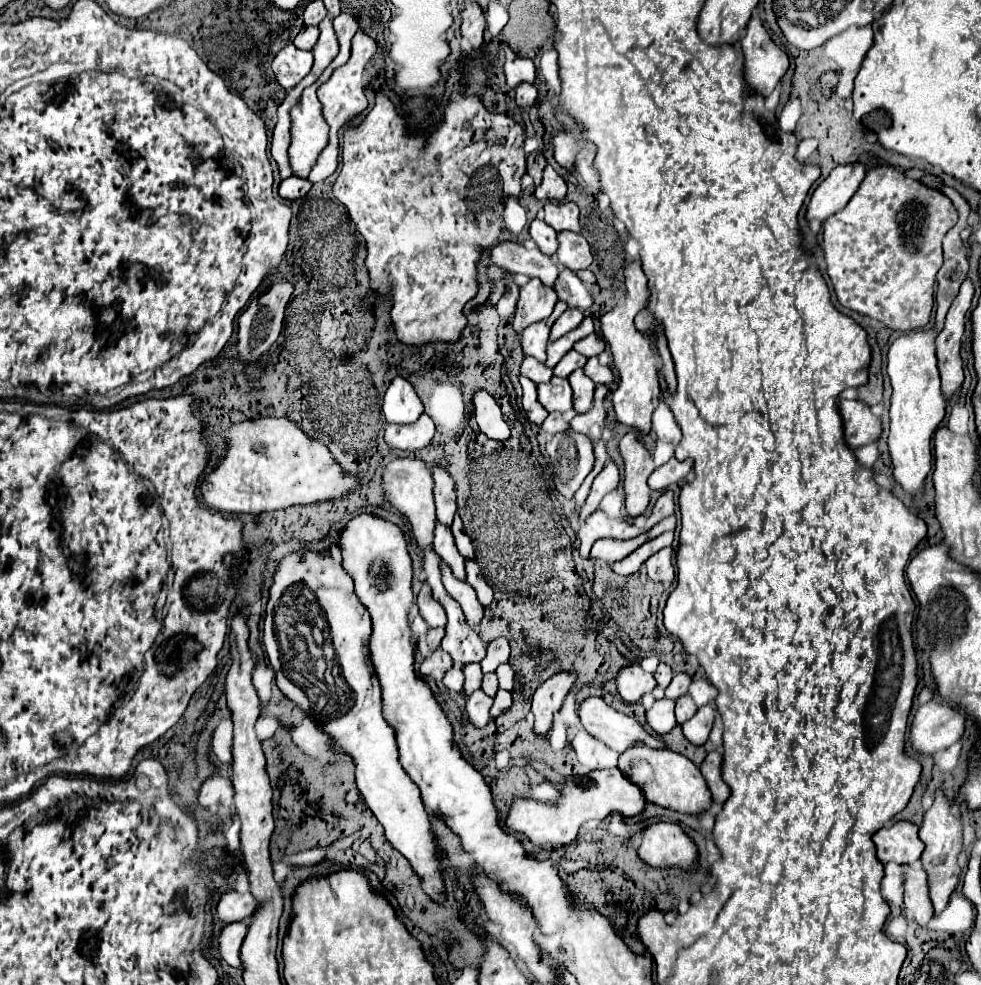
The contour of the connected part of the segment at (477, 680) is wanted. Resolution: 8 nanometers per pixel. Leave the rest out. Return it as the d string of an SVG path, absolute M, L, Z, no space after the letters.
M469 664L469 666L463 666L463 674L465 674L465 696L469 696L481 688L483 672L479 664Z

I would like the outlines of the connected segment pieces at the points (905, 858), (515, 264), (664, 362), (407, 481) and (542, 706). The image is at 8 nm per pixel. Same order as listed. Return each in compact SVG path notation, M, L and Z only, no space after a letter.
M895 822L891 828L881 828L873 842L877 846L877 858L881 864L913 864L921 858L925 844L919 840L919 828L911 822Z
M499 242L491 248L491 262L507 272L525 274L529 278L539 278L547 286L555 286L561 268L541 250L527 250L517 242Z
M631 262L625 268L625 286L627 286L627 300L619 306L615 306L611 312L601 316L601 332L605 342L609 344L613 352L613 362L619 372L619 386L613 392L613 406L617 420L625 426L631 426L639 430L641 434L649 434L651 430L651 414L659 400L663 398L659 376L663 376L669 384L669 390L675 388L675 370L673 370L673 358L667 348L667 342L661 336L661 330L657 330L657 340L653 342L649 336L643 336L637 332L633 320L635 316L645 308L645 300L649 296L645 286L645 274L641 270L639 262Z
M397 458L395 464L387 464L383 470L383 496L393 508L397 508L411 522L417 546L421 550L427 550L433 544L433 528L435 528L433 478L429 478L427 464L415 458Z
M559 672L543 682L533 694L533 716L535 716L535 734L545 736L553 726L555 712L561 710L565 696L575 684L575 676L569 672Z

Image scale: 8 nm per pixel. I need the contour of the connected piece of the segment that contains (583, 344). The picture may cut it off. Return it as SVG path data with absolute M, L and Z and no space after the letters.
M591 334L589 338L583 338L581 342L577 342L575 350L577 350L579 354L587 356L587 358L599 356L599 354L605 350L605 342L603 342L603 338L601 338L599 334Z

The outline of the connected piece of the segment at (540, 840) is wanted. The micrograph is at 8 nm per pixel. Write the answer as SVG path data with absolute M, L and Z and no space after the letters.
M619 768L593 770L585 776L575 776L561 786L561 800L557 806L547 806L537 800L517 798L511 806L505 824L513 832L523 832L533 844L569 844L575 840L577 830L587 820L605 820L611 814L633 818L645 808L643 788L633 784Z

